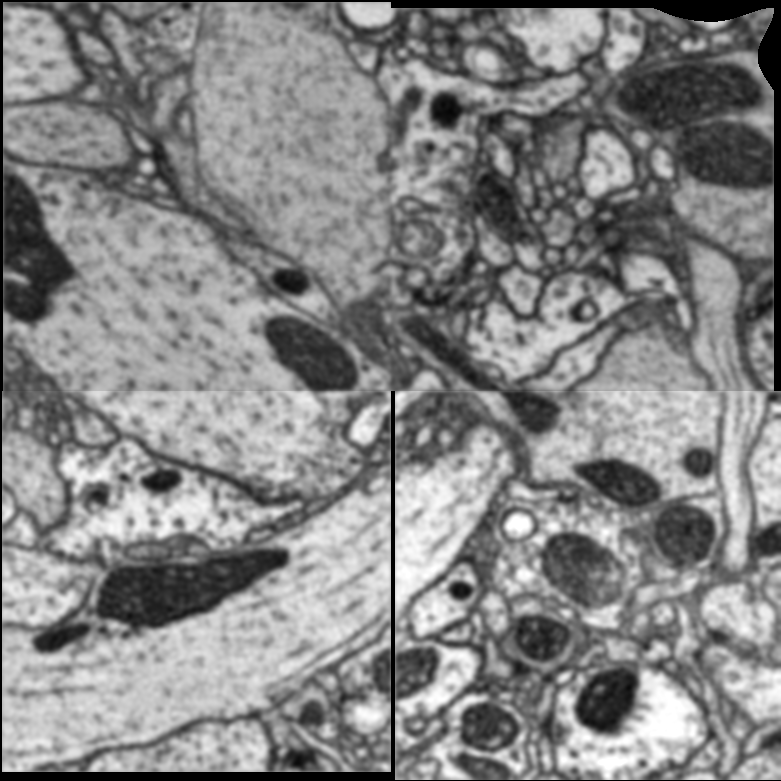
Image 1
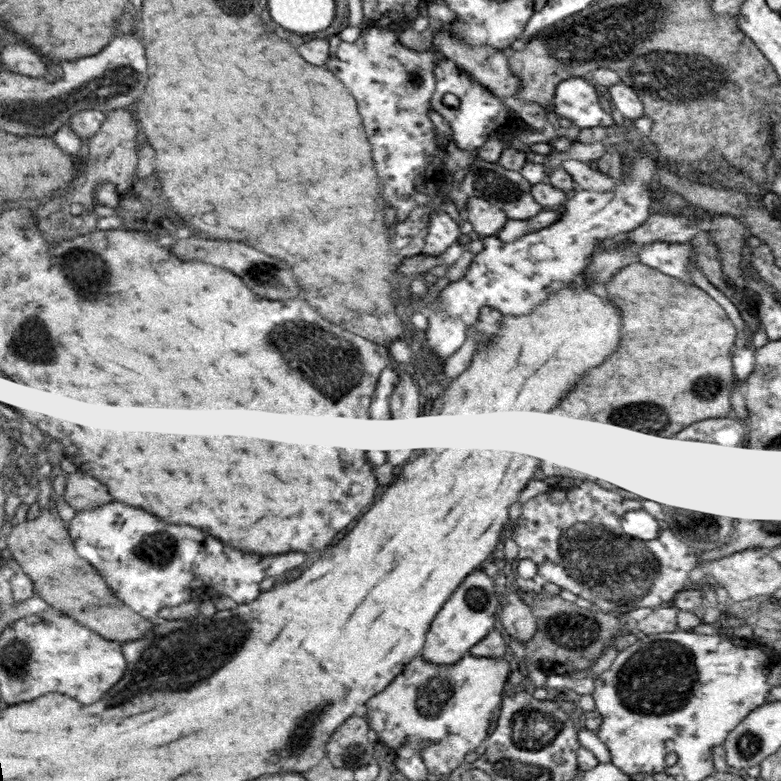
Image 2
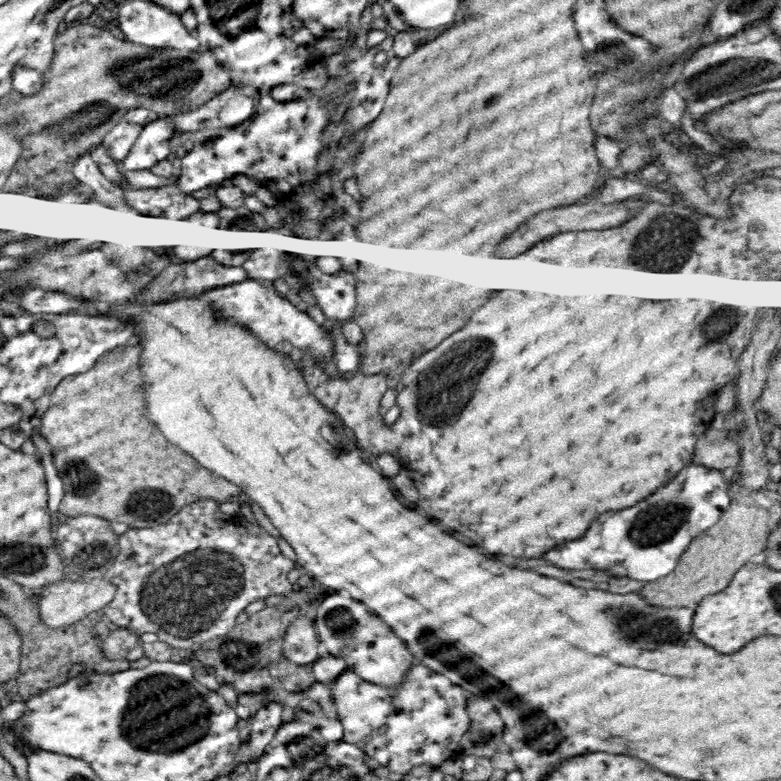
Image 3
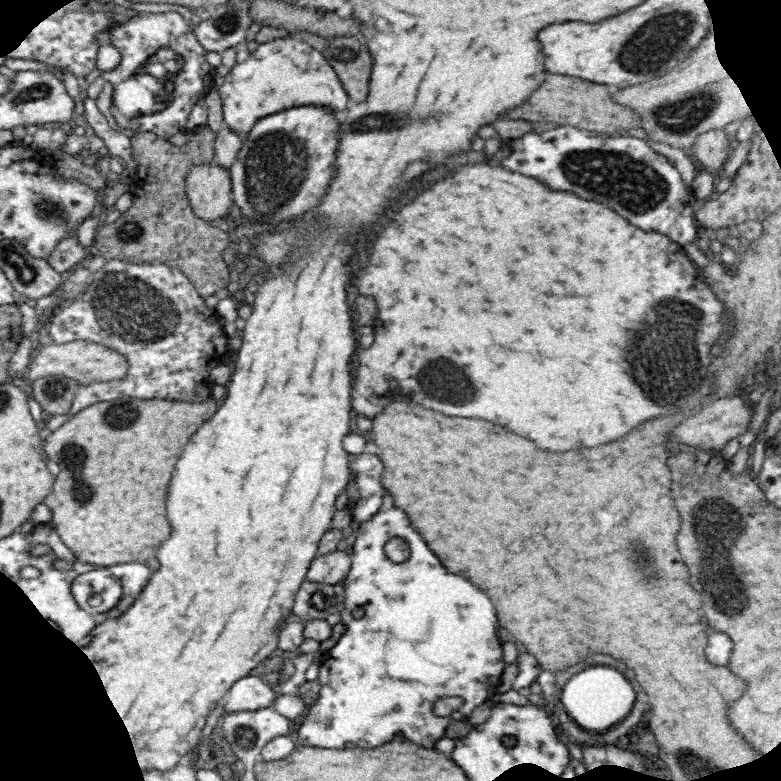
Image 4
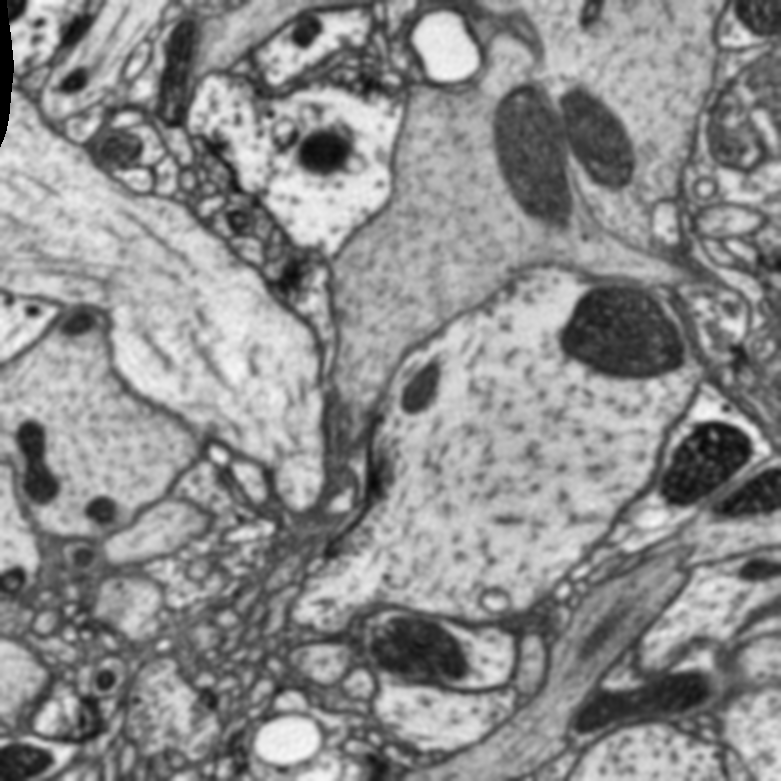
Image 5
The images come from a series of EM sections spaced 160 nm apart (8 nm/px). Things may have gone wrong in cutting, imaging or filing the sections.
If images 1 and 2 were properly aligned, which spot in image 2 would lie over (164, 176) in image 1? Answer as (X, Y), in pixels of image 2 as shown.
(131, 195)

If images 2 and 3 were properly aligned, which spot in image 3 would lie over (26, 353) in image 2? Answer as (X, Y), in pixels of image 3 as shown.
(745, 319)

